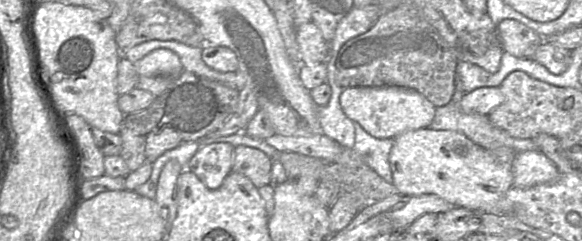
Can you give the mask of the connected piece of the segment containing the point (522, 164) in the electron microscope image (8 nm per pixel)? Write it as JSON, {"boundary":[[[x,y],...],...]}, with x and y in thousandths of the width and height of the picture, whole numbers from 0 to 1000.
{"boundary":[[[928,627],[885,635],[880,664],[881,776],[909,780],[952,751],[960,710]]]}

